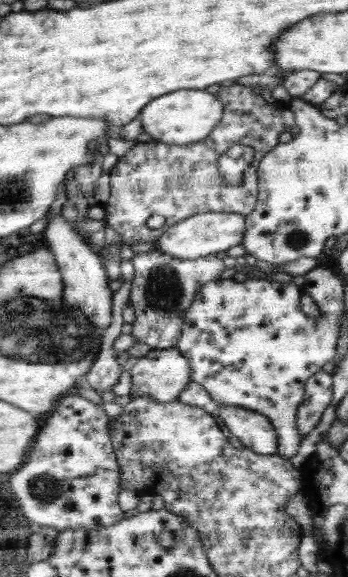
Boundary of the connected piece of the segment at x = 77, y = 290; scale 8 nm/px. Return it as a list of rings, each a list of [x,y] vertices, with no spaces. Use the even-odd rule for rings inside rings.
[[[57,214],[48,217],[46,229],[42,232],[45,246],[55,253],[56,261],[59,262],[63,272],[63,295],[62,301],[66,306],[78,308],[81,313],[88,317],[92,324],[104,330],[110,323],[110,297],[112,293],[108,291],[108,281],[104,265],[100,261],[100,255],[96,255],[78,235],[77,223],[68,221],[64,216]]]

